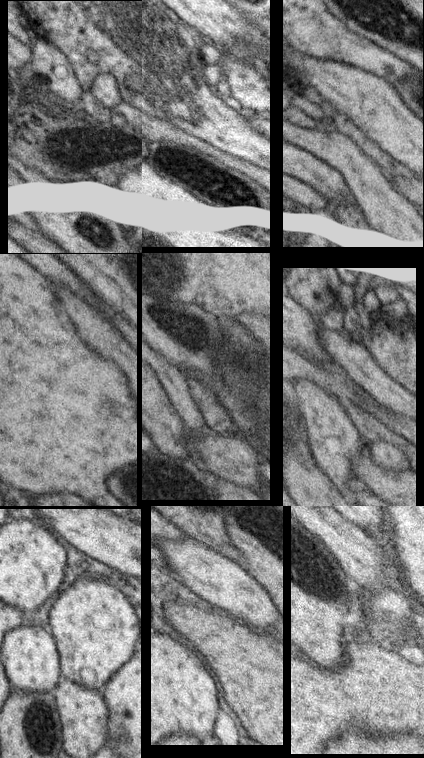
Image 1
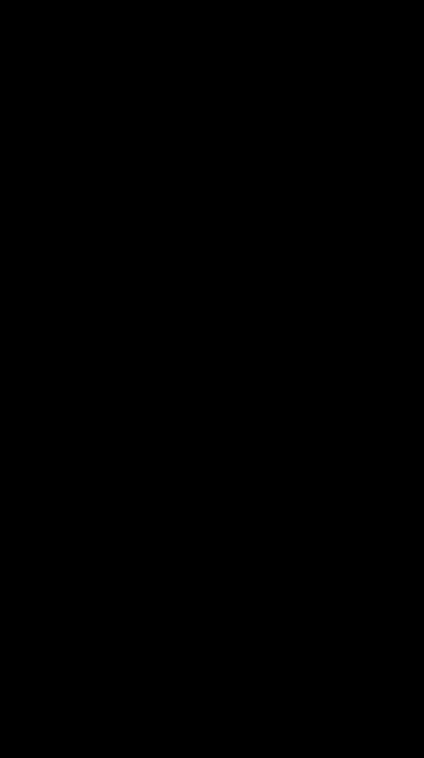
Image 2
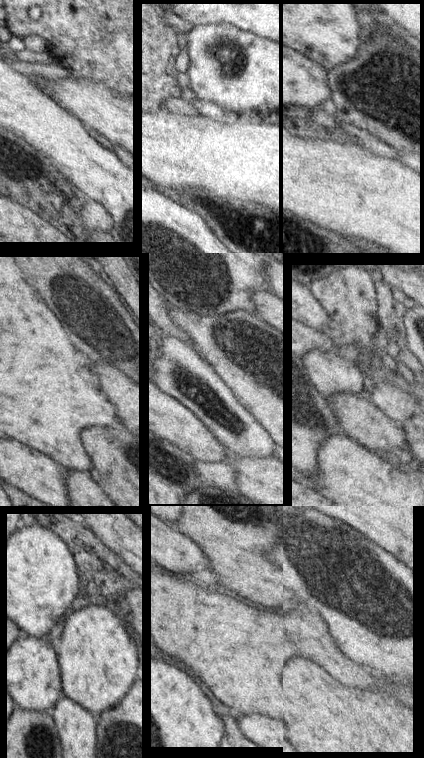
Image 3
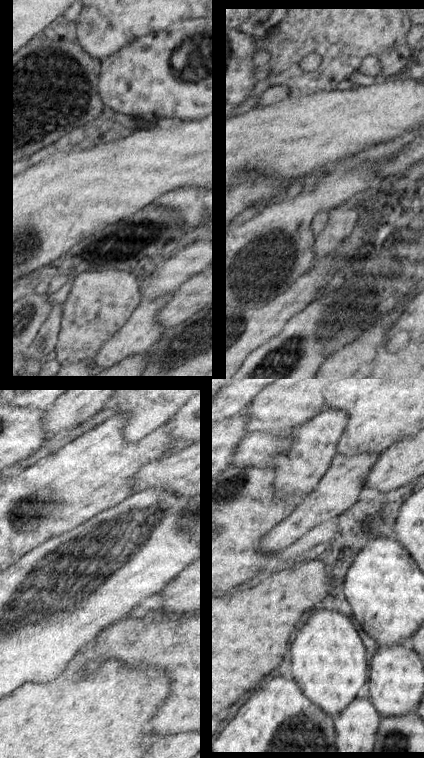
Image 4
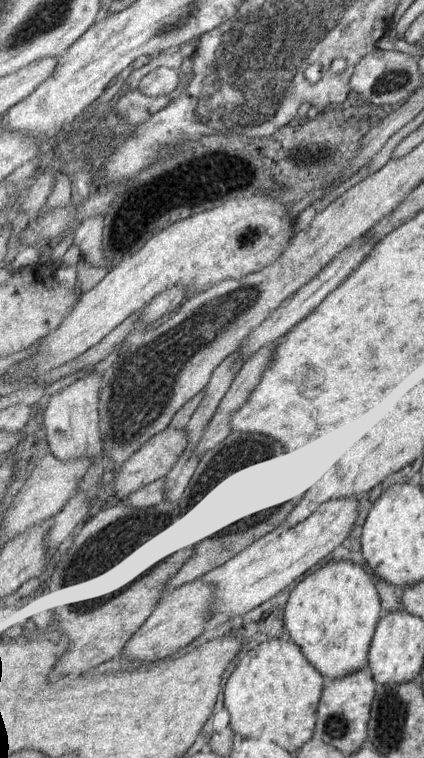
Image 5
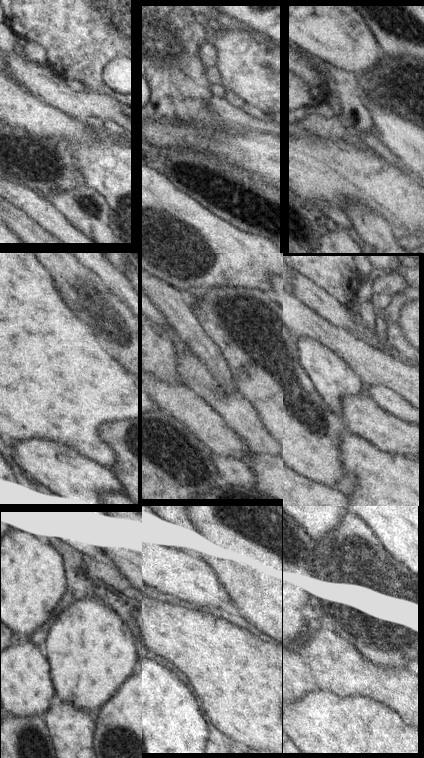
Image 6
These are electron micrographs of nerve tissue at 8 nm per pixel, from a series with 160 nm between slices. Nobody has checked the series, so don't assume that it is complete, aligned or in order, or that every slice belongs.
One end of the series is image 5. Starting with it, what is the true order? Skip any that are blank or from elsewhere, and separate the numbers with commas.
5, 1, 6, 3, 4

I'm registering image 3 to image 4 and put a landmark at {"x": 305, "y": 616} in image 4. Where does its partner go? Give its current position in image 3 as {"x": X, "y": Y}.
{"x": 121, "y": 631}

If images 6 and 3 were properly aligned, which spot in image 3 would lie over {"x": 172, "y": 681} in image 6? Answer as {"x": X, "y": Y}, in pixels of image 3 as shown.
{"x": 182, "y": 666}

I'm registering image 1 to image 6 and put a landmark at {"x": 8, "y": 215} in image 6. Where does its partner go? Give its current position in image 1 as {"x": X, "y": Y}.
{"x": 25, "y": 244}

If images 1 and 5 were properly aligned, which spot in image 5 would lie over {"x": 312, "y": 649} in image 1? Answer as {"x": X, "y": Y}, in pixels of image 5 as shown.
{"x": 120, "y": 647}

